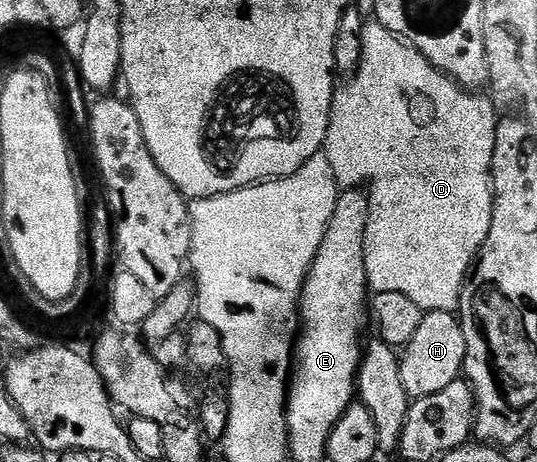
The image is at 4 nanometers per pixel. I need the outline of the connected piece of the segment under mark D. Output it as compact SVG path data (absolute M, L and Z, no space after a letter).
M376 20L363 25L362 35L364 36L364 48L362 49L358 69L355 70L353 74L349 75L349 77L343 81L346 83L344 83L343 86L341 83L334 92L334 99L332 100L332 116L330 117L330 123L328 124L328 136L326 137L324 153L328 156L328 164L332 164L332 168L334 169L334 179L337 180L339 187L368 188L370 196L370 215L368 216L368 228L366 229L366 235L364 236L364 264L366 265L367 287L369 287L374 294L379 294L380 292L400 292L403 296L409 296L412 300L416 300L416 304L424 312L432 310L439 310L440 312L457 311L458 301L462 298L462 285L466 283L467 277L478 257L478 251L481 250L483 244L485 244L486 237L490 231L490 225L492 224L492 212L494 211L494 181L492 180L490 173L492 172L492 152L496 148L496 128L500 121L500 114L497 114L499 111L496 109L495 103L491 101L489 97L486 97L487 99L481 98L481 96L478 95L481 93L471 92L467 87L459 86L454 79L449 78L446 73L433 66L431 62L415 48L415 46L410 45L406 39L398 37L398 35L392 33L388 28L384 28Z

